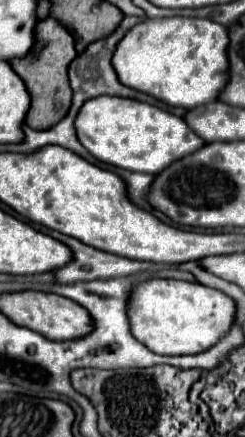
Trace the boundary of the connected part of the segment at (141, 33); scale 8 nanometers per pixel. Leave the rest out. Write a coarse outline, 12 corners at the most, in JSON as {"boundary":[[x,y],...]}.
{"boundary":[[147,19],[117,45],[123,85],[167,105],[217,101],[227,27]]}

